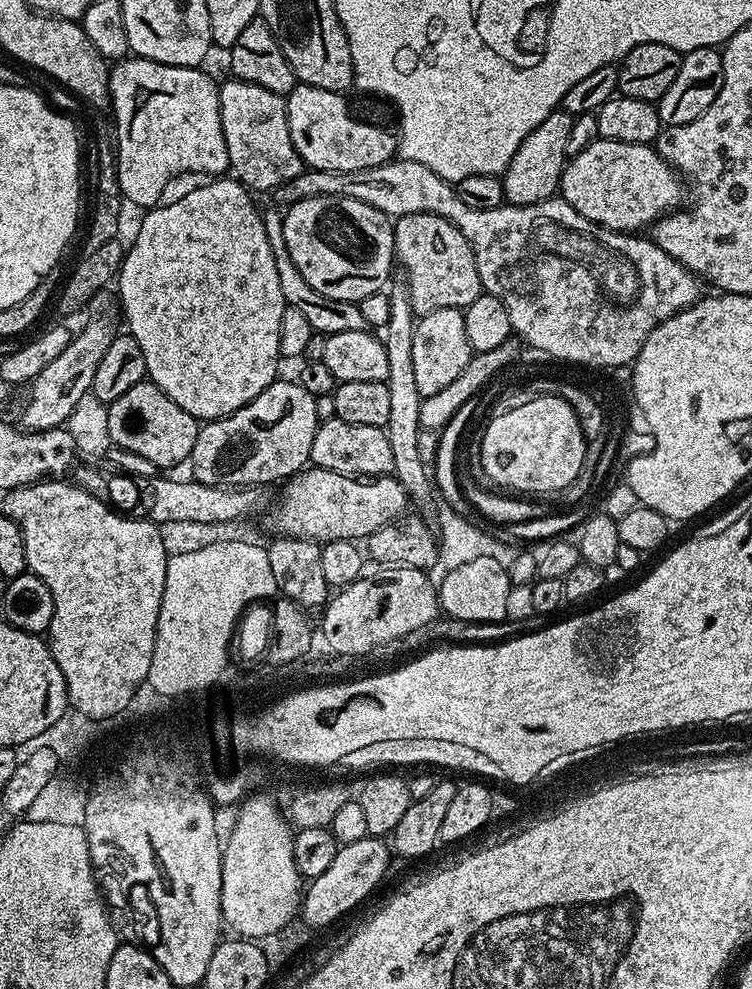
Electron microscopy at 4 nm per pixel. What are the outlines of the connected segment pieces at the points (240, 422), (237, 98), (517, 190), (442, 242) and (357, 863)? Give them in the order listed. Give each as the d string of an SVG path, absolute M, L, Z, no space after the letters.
M277 378L258 398L239 408L234 414L221 420L200 424L200 433L194 442L190 457L191 475L198 483L218 488L242 488L245 486L272 486L275 480L287 481L311 461L310 446L314 446L314 434L320 424L316 413L316 397L295 379Z
M228 78L225 84L219 85L220 90L220 117L222 118L222 134L226 138L228 151L228 166L245 188L253 193L271 193L282 187L286 182L298 178L298 174L305 171L303 158L294 148L291 141L290 126L287 124L287 106L285 97L272 93L254 82Z
M557 110L549 114L537 128L530 130L530 134L526 134L522 146L518 146L510 166L502 174L507 203L530 206L551 200L557 195L564 165L569 159L568 143L573 119L569 112Z
M406 214L394 220L396 233L395 259L404 267L403 279L412 297L416 314L442 310L465 309L482 294L478 266L470 242L446 218L438 214Z
M375 836L362 838L362 842L350 842L337 847L334 862L318 878L307 885L302 896L302 920L309 924L312 930L324 930L335 925L339 916L347 914L351 908L356 908L376 887L380 879L388 872L388 856L390 848L383 839Z

